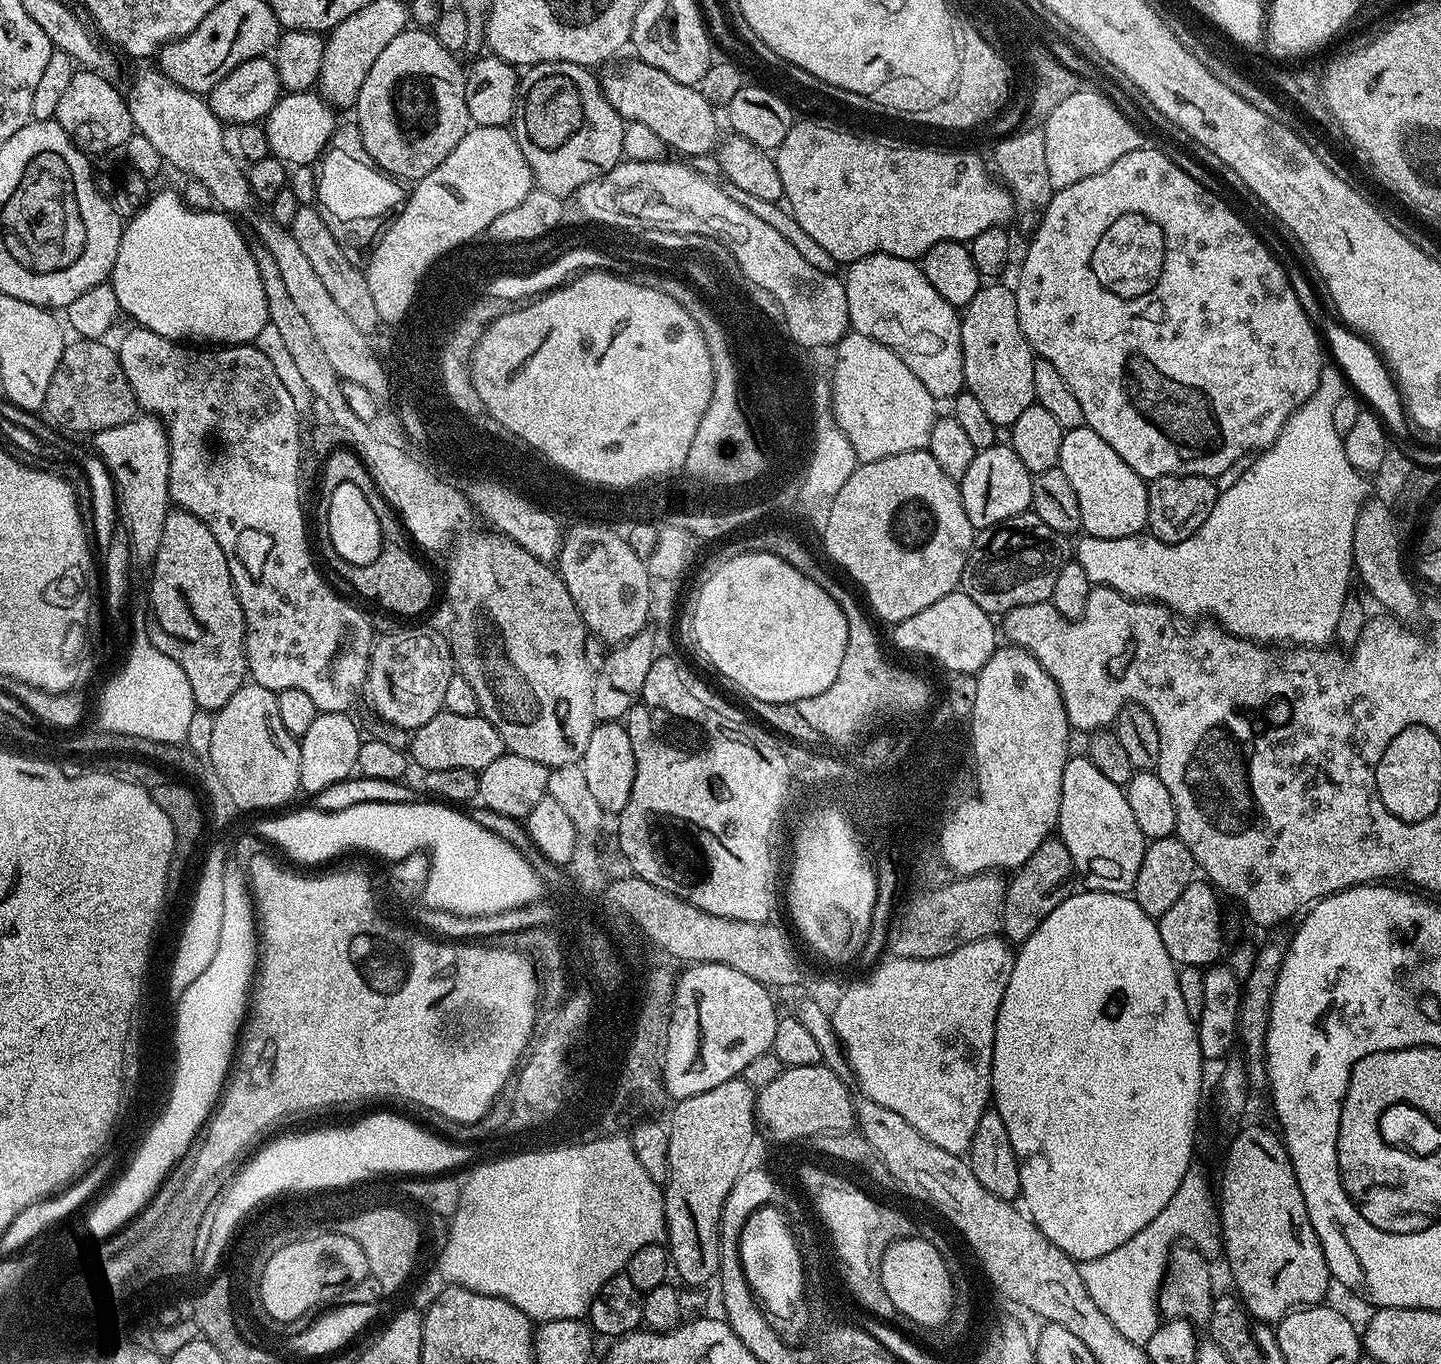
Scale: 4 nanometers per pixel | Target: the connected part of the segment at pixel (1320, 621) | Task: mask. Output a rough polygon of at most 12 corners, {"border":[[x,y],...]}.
{"border":[[1339,367],[1190,538],[1075,541],[1093,586],[1328,646],[1369,499]]}

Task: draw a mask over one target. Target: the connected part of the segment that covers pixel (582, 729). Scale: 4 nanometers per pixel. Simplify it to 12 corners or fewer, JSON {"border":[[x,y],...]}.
{"border":[[495,530],[448,560],[455,671],[507,751],[580,764],[589,637]]}

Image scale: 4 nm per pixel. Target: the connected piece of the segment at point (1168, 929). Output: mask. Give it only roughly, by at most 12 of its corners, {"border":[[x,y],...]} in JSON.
{"border":[[1193,880],[1158,918],[1177,966],[1224,948],[1217,889]]}

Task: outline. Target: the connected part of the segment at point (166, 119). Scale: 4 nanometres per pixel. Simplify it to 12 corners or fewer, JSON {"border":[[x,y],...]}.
{"border":[[137,70],[133,129],[223,211],[251,210],[247,171],[203,95]]}

